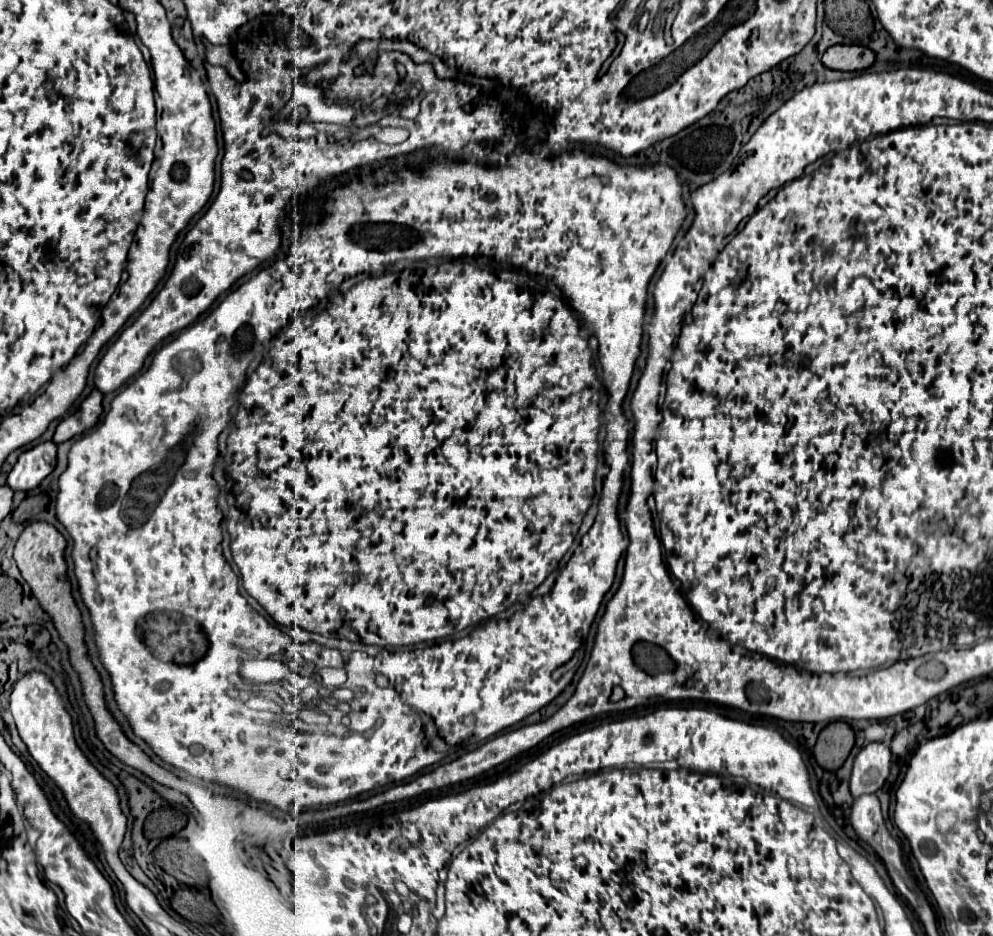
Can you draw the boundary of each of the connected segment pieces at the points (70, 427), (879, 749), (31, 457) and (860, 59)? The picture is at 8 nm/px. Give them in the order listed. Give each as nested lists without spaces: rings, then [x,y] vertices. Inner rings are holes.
[[[93,389],[91,395],[83,399],[83,403],[79,405],[79,409],[77,409],[73,415],[65,417],[65,419],[57,425],[55,435],[53,435],[53,441],[55,441],[55,443],[63,443],[63,441],[67,441],[67,439],[71,439],[71,437],[75,437],[75,435],[79,435],[79,433],[89,431],[89,429],[97,423],[99,415],[101,415],[101,411],[103,411],[101,399],[103,399],[101,391]]]
[[[869,743],[859,751],[851,773],[851,795],[859,797],[865,793],[875,793],[883,787],[889,775],[891,751],[883,743]]]
[[[53,441],[39,443],[27,451],[23,451],[7,477],[7,485],[13,491],[29,491],[35,489],[57,463],[57,445]]]
[[[833,45],[823,53],[823,63],[839,71],[863,71],[875,61],[875,53],[861,45]]]

